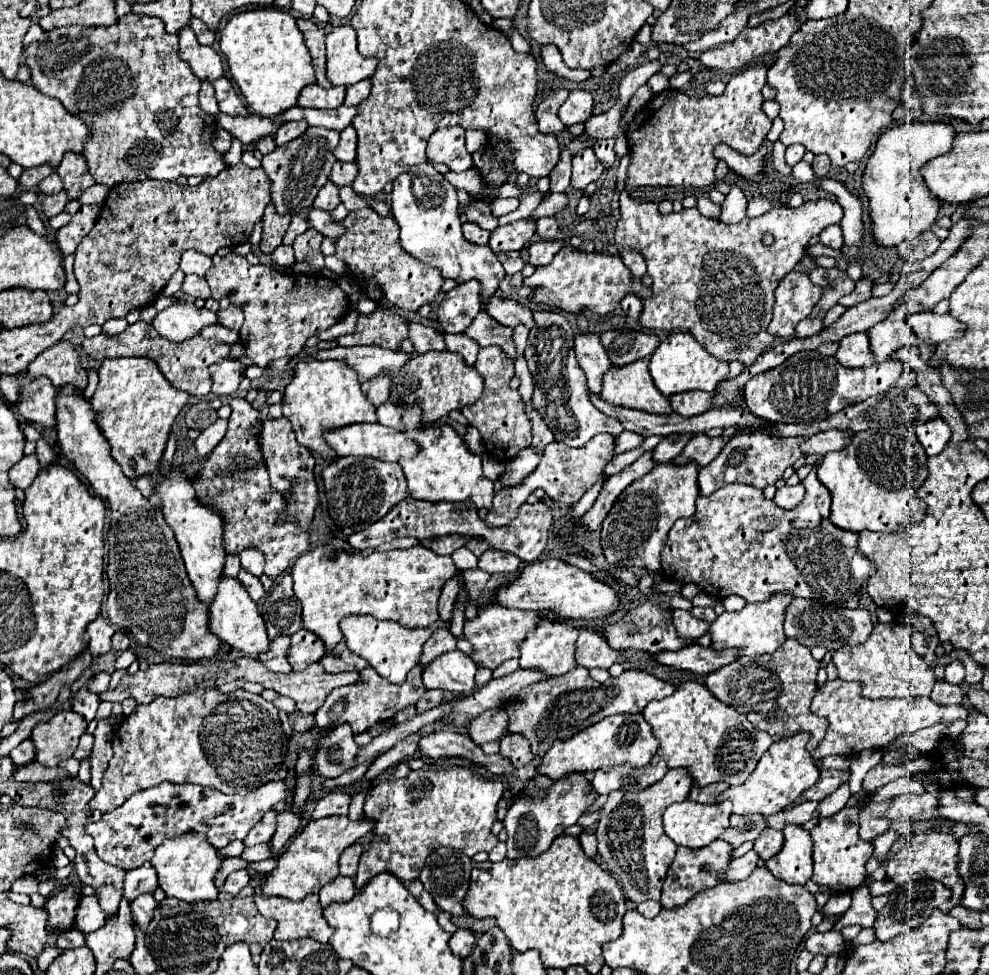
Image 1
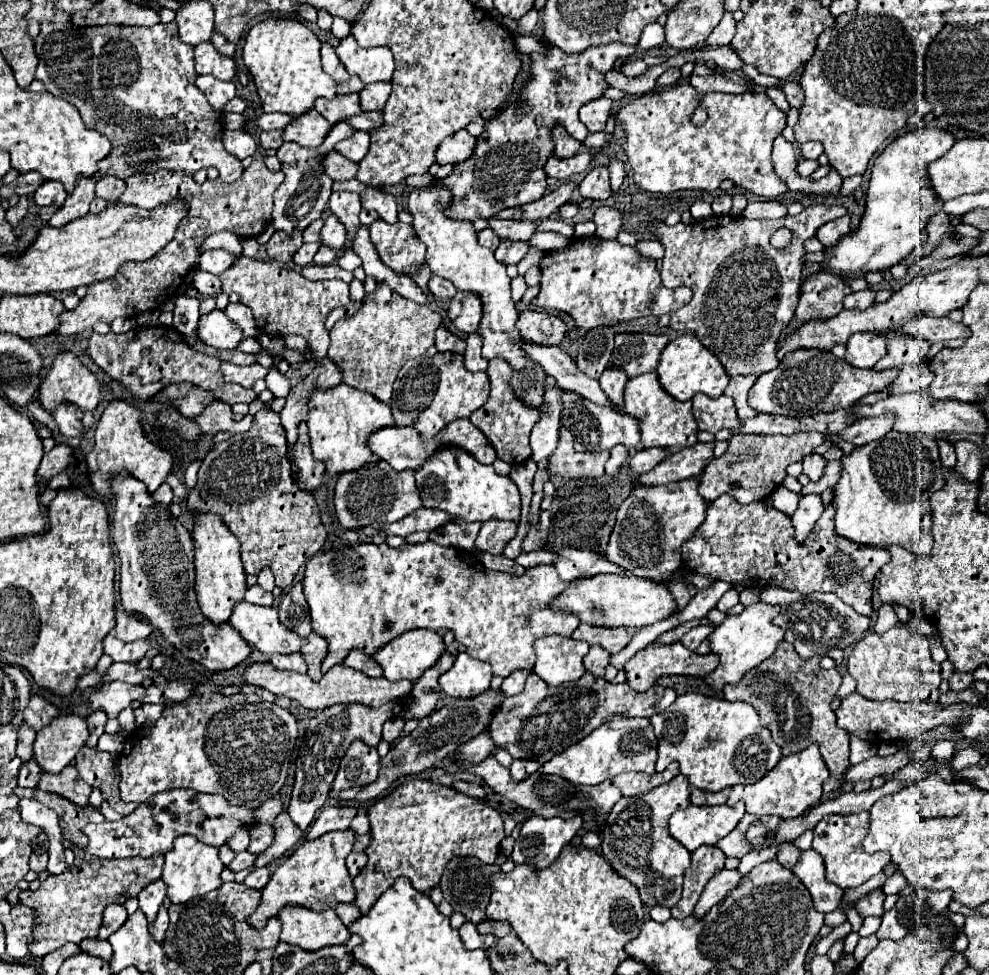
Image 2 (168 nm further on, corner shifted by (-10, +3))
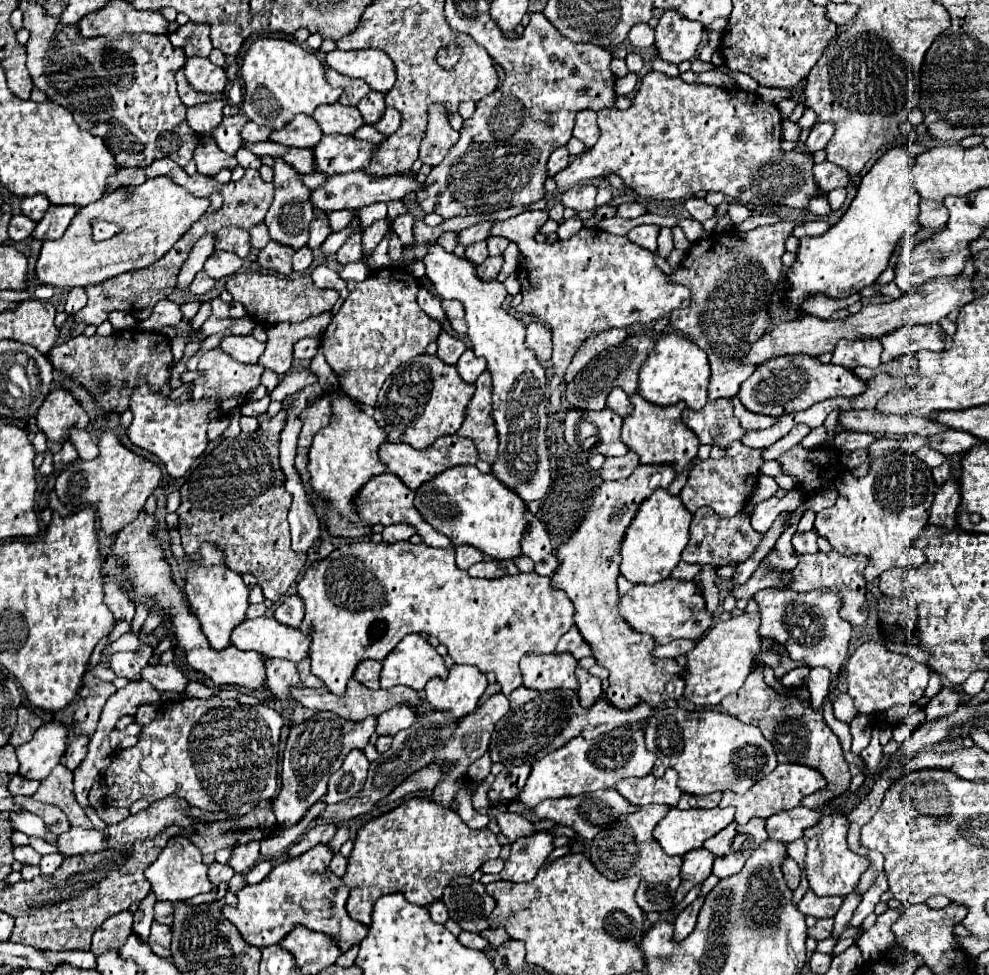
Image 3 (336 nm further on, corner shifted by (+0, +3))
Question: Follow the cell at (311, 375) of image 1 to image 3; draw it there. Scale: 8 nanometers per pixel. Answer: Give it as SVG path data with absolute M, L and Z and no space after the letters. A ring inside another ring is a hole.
M334 395L330 397L332 417L326 427L322 427L312 441L308 453L308 473L312 489L322 495L328 505L328 531L340 537L362 537L370 533L370 525L362 523L352 509L354 493L372 477L386 471L386 465L378 459L378 445L386 441L386 431L374 421L370 411L358 407L358 403L350 401L350 397Z

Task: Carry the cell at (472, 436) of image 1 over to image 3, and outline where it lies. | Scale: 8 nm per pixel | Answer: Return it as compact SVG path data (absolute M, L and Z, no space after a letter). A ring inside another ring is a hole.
M458 433L446 435L446 437L438 437L438 441L434 441L426 449L414 449L414 447L410 447L406 443L384 441L380 445L380 449L378 449L378 457L388 467L388 471L398 475L410 489L418 489L418 485L422 485L424 481L428 481L436 473L442 473L448 467L454 467L454 465L476 465L478 459L480 459L478 453L476 453L476 445L470 439L466 439L466 437L458 435Z

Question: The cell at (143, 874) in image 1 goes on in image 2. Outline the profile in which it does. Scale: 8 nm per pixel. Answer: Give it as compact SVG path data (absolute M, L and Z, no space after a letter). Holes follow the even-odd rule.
M162 879L150 883L148 887L144 887L140 893L138 893L138 901L140 901L140 909L146 913L146 919L152 923L156 919L156 913L162 905L166 897L166 885Z

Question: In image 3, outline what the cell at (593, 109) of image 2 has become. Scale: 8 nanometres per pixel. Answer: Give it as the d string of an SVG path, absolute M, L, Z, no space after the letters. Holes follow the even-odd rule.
M592 109L578 111L576 125L574 125L574 137L578 137L588 149L594 147L594 143L600 137L600 129L596 125L596 111L592 111Z

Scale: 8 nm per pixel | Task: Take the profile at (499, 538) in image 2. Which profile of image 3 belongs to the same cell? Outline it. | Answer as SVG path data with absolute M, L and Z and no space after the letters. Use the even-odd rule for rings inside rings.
M460 545L460 547L456 547L456 563L458 563L460 569L468 569L472 563L478 563L482 559L484 559L482 551L478 551L472 545Z

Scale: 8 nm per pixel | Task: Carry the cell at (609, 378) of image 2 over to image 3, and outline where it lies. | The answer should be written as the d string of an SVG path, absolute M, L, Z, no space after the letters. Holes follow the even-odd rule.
M612 389L608 399L606 399L606 407L616 411L620 417L626 417L630 413L630 401L628 395L622 389Z

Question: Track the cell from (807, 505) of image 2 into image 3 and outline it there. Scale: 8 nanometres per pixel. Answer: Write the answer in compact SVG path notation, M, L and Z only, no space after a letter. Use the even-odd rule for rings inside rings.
M796 531L794 537L792 537L792 545L794 545L794 551L798 551L798 553L816 553L818 551L814 533Z

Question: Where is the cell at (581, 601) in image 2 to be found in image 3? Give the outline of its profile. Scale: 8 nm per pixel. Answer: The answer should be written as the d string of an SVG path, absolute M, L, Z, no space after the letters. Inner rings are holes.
M666 579L656 585L638 583L626 595L620 595L618 613L634 631L652 635L660 645L670 643L674 639L698 641L712 625L712 613L706 609L700 589L694 581Z

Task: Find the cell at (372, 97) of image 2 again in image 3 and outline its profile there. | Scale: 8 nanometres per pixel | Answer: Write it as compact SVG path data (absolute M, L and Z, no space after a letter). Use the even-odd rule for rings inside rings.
M370 91L360 103L358 103L358 111L364 117L364 123L372 125L374 121L378 121L384 113L384 95L378 91Z

